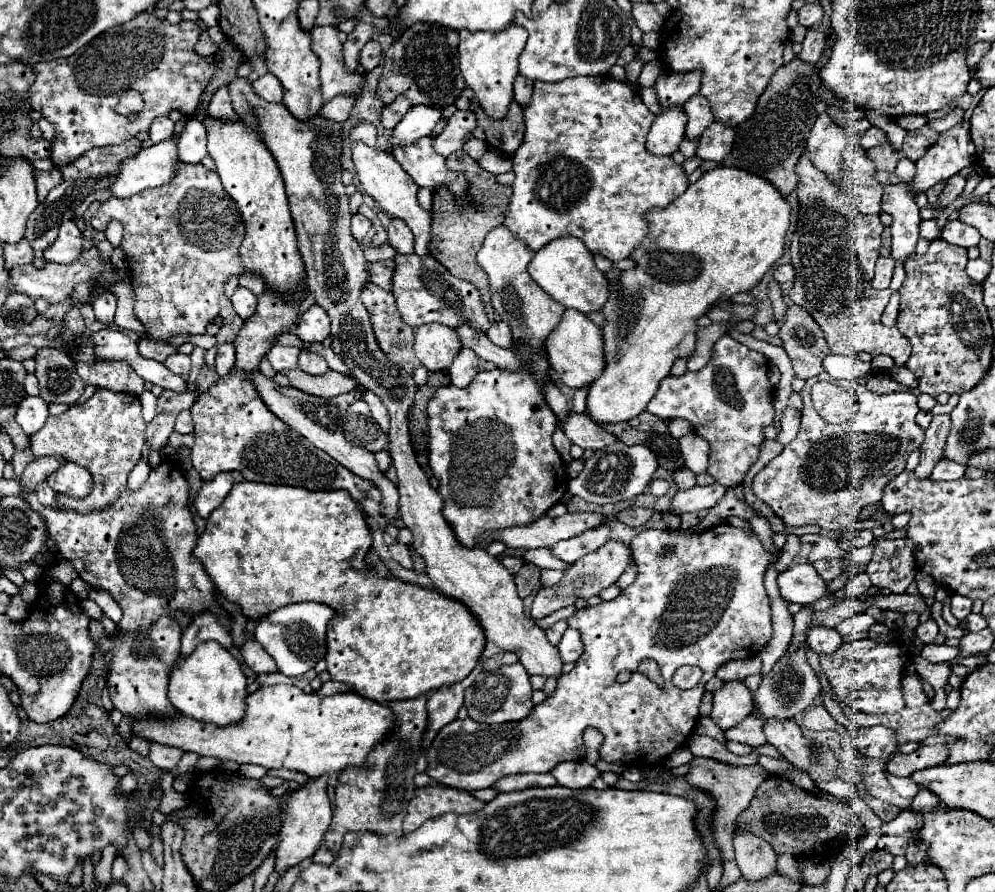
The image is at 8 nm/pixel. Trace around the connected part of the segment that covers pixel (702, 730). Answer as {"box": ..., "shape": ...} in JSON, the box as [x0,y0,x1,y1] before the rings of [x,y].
{"box":[696,718,728,744],"shape":[[[700,718],[696,732],[698,732],[698,734],[704,734],[704,736],[714,738],[714,740],[718,740],[720,744],[728,744],[728,740],[726,740],[724,732],[722,732],[722,730],[720,730],[720,728],[710,720],[710,718]]]}

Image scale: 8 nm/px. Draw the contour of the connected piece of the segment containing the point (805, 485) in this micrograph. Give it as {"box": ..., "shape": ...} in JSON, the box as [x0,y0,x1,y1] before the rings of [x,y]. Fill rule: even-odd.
{"box":[754,372,924,532],"shape":[[[822,372],[818,380],[832,382],[844,390],[854,392],[858,398],[868,398],[868,404],[858,414],[842,424],[828,424],[814,408],[810,400],[810,388],[814,380],[806,380],[802,396],[802,420],[798,436],[754,478],[754,494],[766,502],[774,514],[786,526],[818,524],[824,530],[840,532],[858,518],[860,510],[868,504],[876,504],[884,496],[886,482],[896,478],[908,456],[920,448],[924,430],[914,422],[920,412],[916,396],[910,392],[894,394],[870,394],[864,384],[852,380],[834,380]]]}

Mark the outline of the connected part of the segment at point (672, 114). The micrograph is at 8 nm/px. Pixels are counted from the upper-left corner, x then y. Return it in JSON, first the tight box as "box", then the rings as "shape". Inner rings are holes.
{"box":[646,110,684,156],"shape":[[[660,110],[650,132],[646,150],[652,156],[672,156],[684,140],[684,110]]]}

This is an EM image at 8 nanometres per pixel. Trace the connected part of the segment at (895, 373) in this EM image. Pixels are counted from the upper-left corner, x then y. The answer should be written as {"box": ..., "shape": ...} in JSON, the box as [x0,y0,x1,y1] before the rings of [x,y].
{"box":[888,366,916,388],"shape":[[[892,366],[888,372],[890,372],[892,378],[896,378],[900,384],[906,384],[906,386],[910,386],[910,388],[916,388],[916,376],[914,376],[912,372],[908,372],[908,368],[904,368],[904,366]]]}

